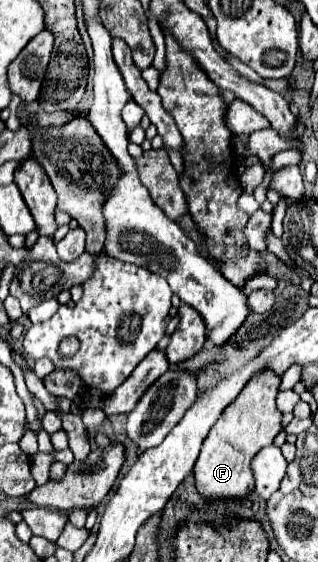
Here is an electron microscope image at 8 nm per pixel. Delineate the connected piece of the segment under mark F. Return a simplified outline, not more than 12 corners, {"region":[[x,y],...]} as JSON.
{"region":[[255,374],[195,462],[207,500],[245,500],[281,430],[275,374]]}

